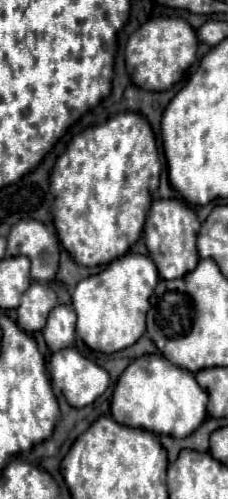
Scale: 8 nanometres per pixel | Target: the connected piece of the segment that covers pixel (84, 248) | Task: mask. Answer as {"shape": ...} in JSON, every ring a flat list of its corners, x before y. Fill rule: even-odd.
{"shape":[[133,111,117,113,111,121,89,127,71,141,69,151,57,159,51,173,50,190,58,190,51,213,61,245,79,265,107,265,130,251,141,237,151,193,159,186,161,167,149,121]]}

